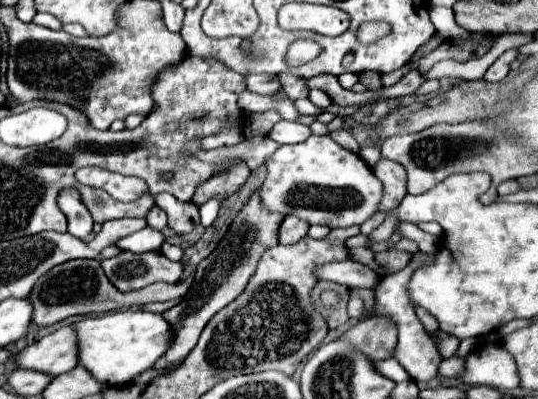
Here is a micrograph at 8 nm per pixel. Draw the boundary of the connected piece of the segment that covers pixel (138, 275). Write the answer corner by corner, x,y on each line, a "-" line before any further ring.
124,251
114,259
104,259
102,269
110,283
120,291
134,291
154,281
178,283
182,275
182,263
170,261
162,253
132,253

